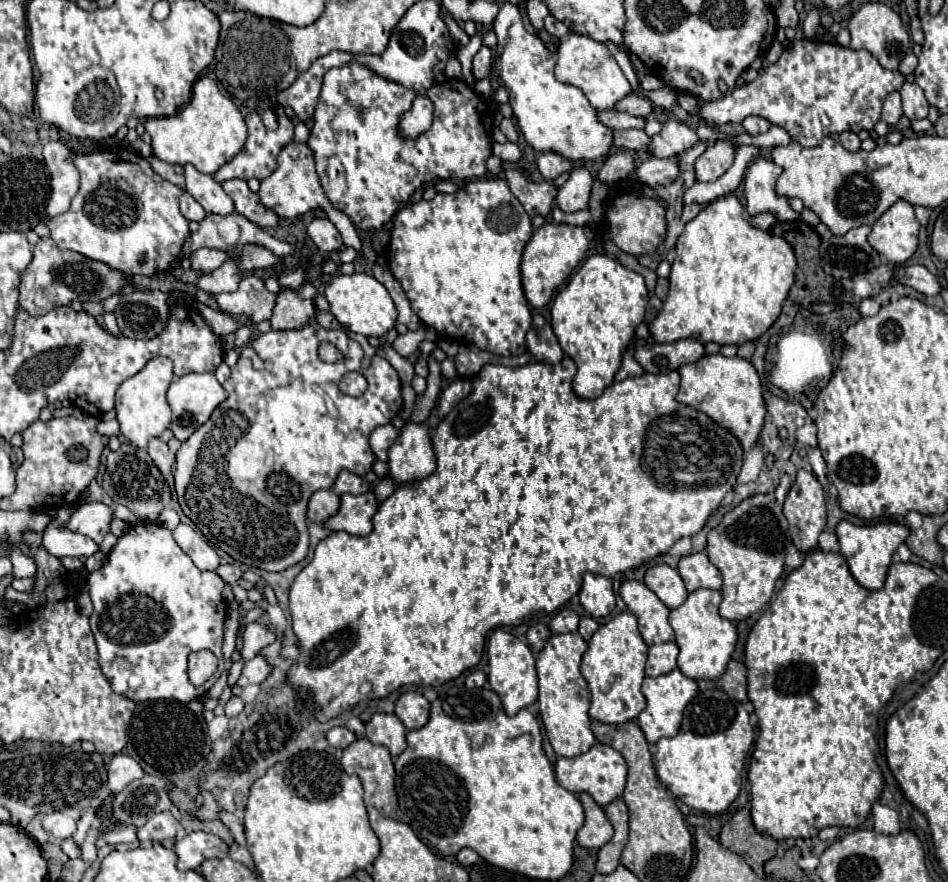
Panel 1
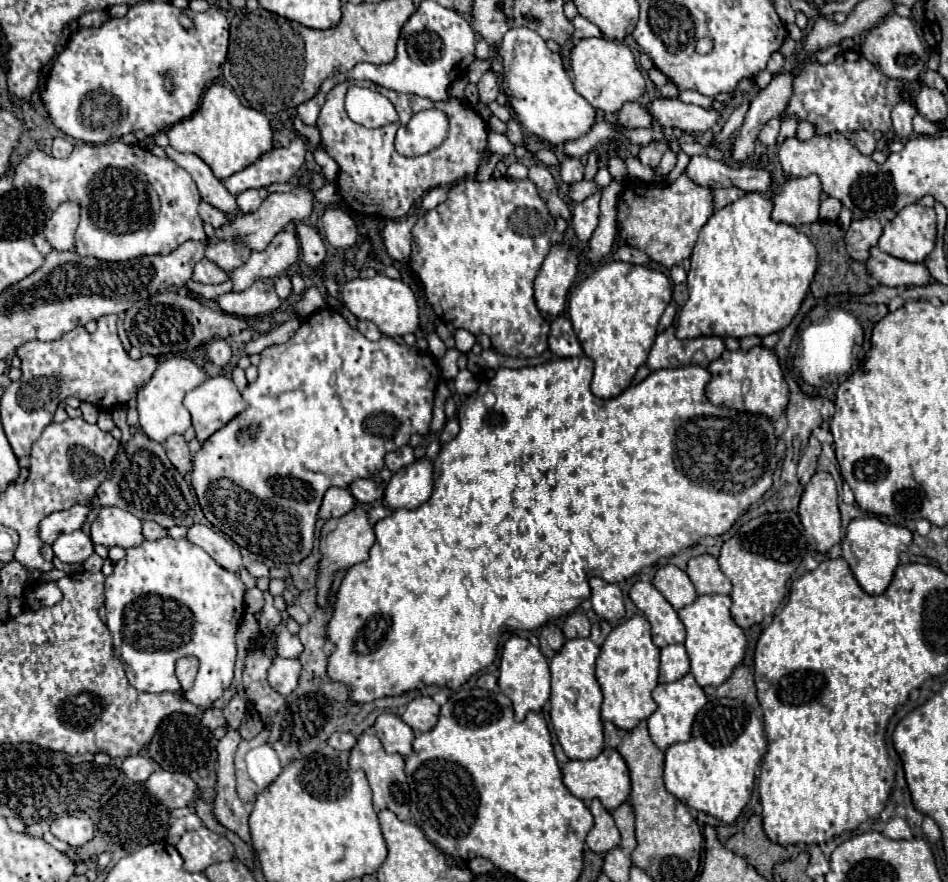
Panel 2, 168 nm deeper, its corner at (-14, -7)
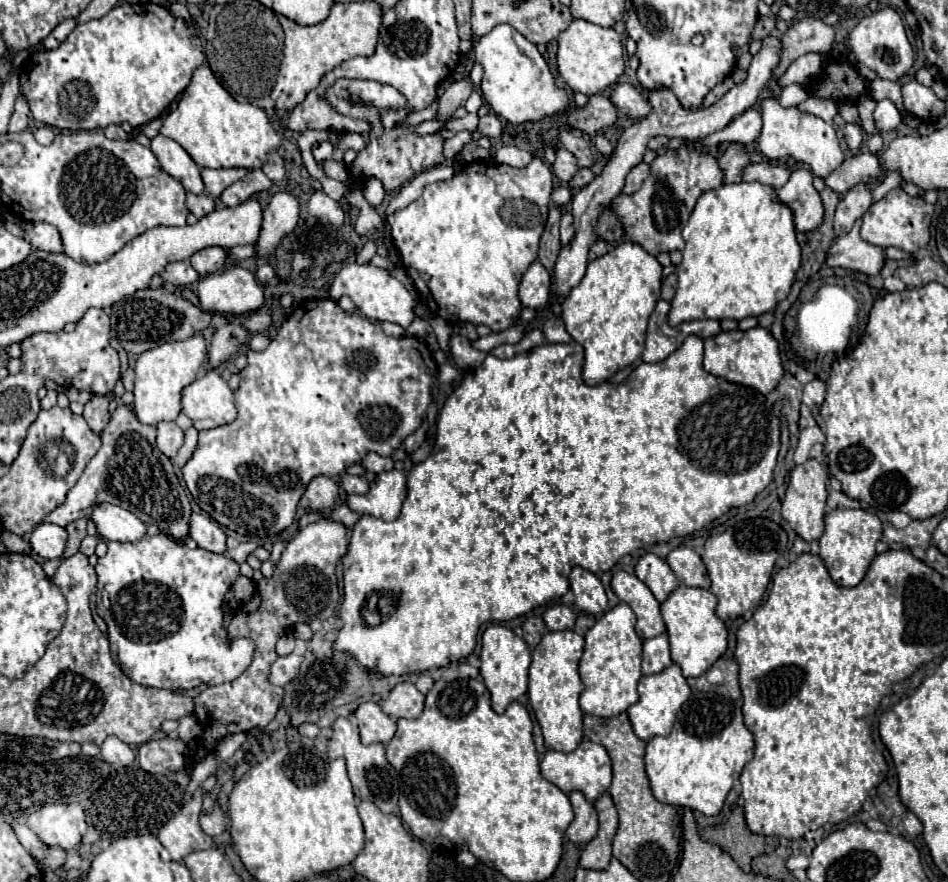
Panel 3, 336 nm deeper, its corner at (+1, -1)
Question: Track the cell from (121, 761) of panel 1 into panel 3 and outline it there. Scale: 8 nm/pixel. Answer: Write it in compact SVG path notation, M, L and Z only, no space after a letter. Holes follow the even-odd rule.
M117 736L105 738L105 742L101 744L101 756L105 762L115 766L131 766L135 760L133 750L125 742L121 742Z

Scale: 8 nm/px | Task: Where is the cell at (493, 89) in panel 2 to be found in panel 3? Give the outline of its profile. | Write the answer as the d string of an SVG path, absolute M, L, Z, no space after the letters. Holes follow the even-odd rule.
M457 80L453 82L445 92L443 96L437 100L437 120L451 120L453 112L457 108L461 108L465 104L465 100L469 98L471 94L471 84L469 80Z

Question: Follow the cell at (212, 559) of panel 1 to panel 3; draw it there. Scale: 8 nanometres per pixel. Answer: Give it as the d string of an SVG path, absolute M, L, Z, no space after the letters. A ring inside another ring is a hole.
M193 514L191 516L189 534L199 544L199 548L203 548L203 550L217 552L217 554L225 552L225 532L207 514Z

